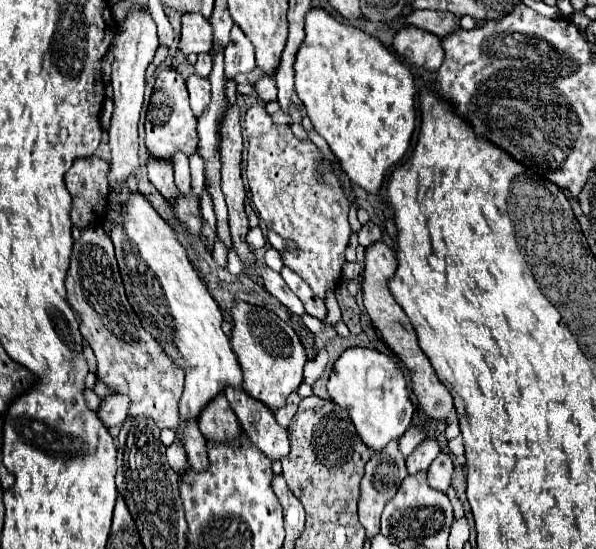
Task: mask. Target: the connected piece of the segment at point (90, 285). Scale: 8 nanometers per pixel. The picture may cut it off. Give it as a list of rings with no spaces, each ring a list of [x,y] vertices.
[[[100,225],[82,229],[80,239],[74,243],[72,263],[70,263],[70,271],[66,277],[66,291],[68,291],[68,303],[82,317],[80,333],[82,333],[84,341],[92,347],[92,351],[98,359],[98,373],[96,373],[98,379],[104,381],[106,385],[110,385],[112,389],[116,389],[118,393],[126,393],[130,397],[130,415],[132,417],[138,417],[138,415],[152,417],[160,429],[172,429],[176,433],[176,439],[184,443],[190,465],[196,467],[196,471],[202,471],[204,463],[208,463],[208,459],[204,455],[206,437],[200,433],[198,427],[184,427],[182,429],[178,425],[178,401],[182,395],[184,371],[180,367],[176,367],[176,363],[164,353],[160,343],[142,327],[138,315],[134,313],[132,305],[128,303],[122,279],[120,279],[120,271],[116,265],[116,257],[114,257],[114,245]]]

